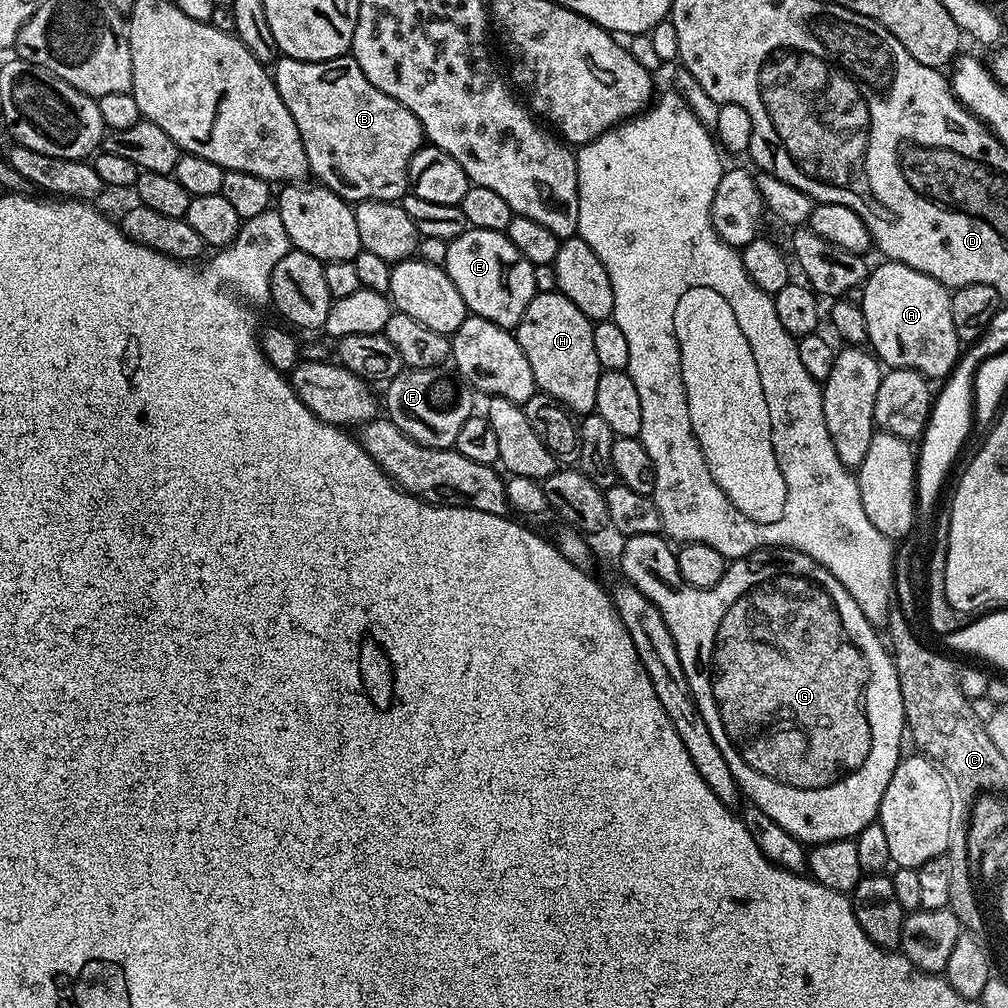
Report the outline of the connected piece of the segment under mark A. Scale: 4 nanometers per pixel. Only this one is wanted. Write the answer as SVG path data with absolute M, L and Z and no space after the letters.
M884 260L877 268L873 267L869 271L868 279L862 285L863 292L864 297L859 297L858 303L866 314L868 344L881 365L888 368L909 368L929 378L951 376L952 369L962 355L962 342L954 330L954 318L950 314L952 292L949 289L930 278L930 274L922 274L893 260Z

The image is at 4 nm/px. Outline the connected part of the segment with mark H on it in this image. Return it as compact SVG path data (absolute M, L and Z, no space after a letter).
M537 292L532 297L530 306L526 306L526 314L516 324L514 335L518 346L522 346L522 354L526 354L526 362L530 362L530 370L534 370L534 382L539 391L552 396L573 414L592 414L596 410L598 398L598 378L601 374L598 353L594 350L593 321L588 319L570 298L555 292Z

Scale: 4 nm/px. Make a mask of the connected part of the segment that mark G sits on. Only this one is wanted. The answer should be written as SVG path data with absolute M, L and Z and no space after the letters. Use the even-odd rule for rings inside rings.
M634 534L623 541L624 549L620 552L620 572L625 581L633 584L666 618L666 626L670 629L670 638L674 638L674 646L678 650L678 658L682 662L682 670L686 674L686 682L694 694L694 702L698 710L702 710L702 718L706 718L706 726L722 750L722 758L726 758L726 766L730 766L730 774L734 774L736 784L745 797L752 799L752 804L764 816L769 816L782 831L796 840L801 840L804 846L830 842L831 840L851 840L855 838L866 826L870 826L880 814L882 794L886 794L886 786L890 786L890 778L902 759L900 743L906 740L906 725L903 712L902 692L899 689L898 674L895 666L888 667L888 688L882 692L868 692L870 686L870 662L860 648L860 644L852 642L852 636L844 634L844 620L834 616L830 604L826 600L824 590L810 588L822 584L820 580L812 580L812 576L798 574L790 576L790 572L798 570L818 570L819 563L814 562L806 554L793 548L759 548L748 556L733 560L728 565L726 574L722 574L722 582L718 586L709 588L695 588L687 584L678 574L676 552L671 548L669 541L660 534ZM814 606L824 606L824 630L816 628L816 620L808 620L808 612Z

